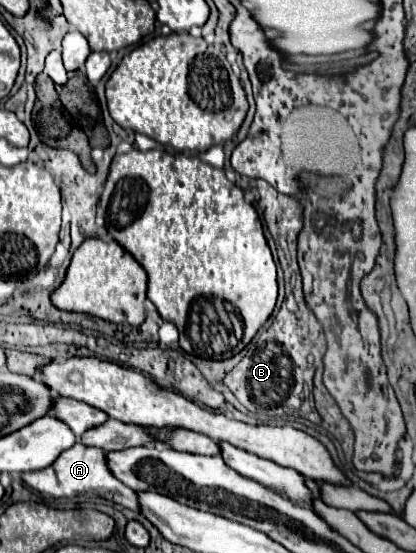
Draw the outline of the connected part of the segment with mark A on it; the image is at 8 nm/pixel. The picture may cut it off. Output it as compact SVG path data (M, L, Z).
M73 445L73 449L67 449L61 453L61 457L51 465L49 469L43 469L41 473L27 473L23 475L25 483L39 493L51 495L51 497L73 497L73 495L85 495L85 497L103 497L113 503L119 503L131 511L141 511L139 497L133 489L129 489L125 483L121 483L109 469L107 463L107 451L101 447L87 447L87 445Z

